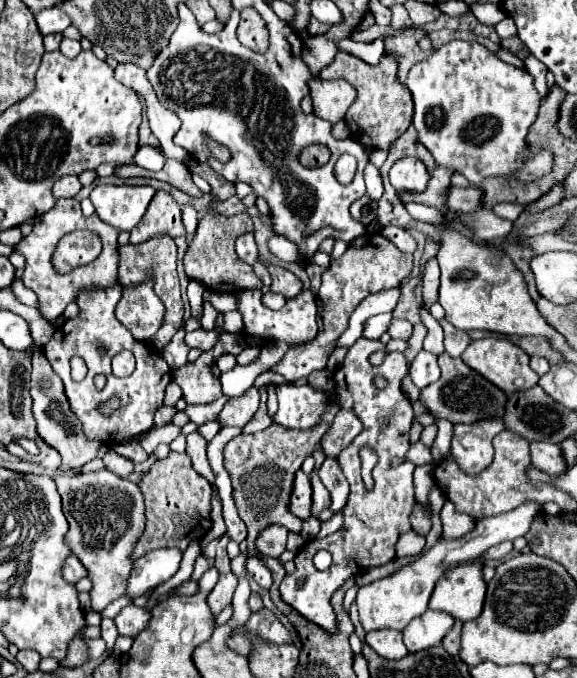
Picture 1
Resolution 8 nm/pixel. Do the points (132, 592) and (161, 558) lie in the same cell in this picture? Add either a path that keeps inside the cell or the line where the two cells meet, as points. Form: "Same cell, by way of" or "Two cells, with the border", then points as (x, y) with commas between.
Same cell, by way of (144, 576)

